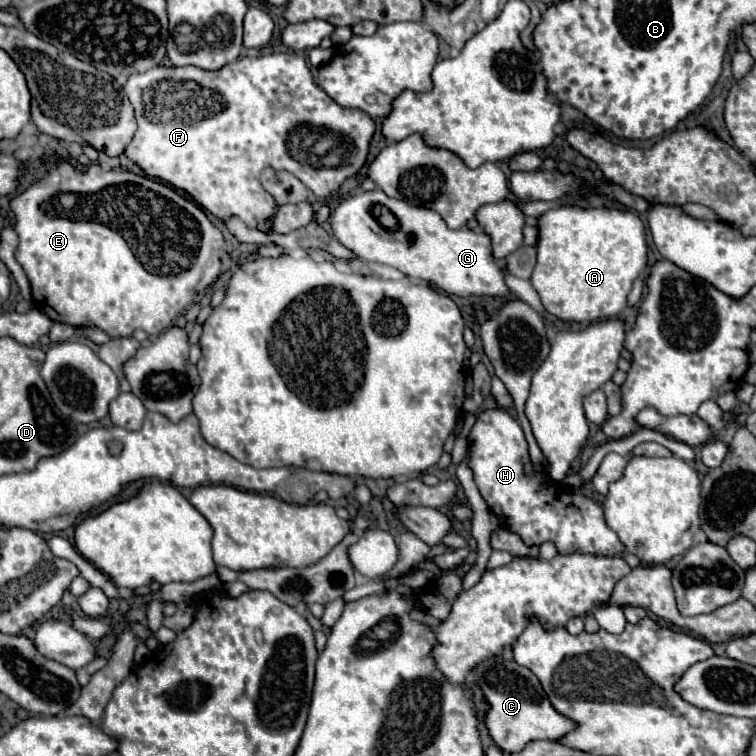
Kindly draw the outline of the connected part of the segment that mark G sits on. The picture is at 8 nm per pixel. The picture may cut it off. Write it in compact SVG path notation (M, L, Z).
M381 189L347 197L331 215L331 229L341 245L357 257L399 269L407 277L435 283L447 295L457 297L509 297L505 269L493 259L487 233L449 229L439 213L389 199Z

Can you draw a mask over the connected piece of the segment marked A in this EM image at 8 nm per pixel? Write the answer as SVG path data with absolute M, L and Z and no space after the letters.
M561 205L543 213L537 227L537 265L531 283L545 311L579 323L617 317L627 307L633 281L647 267L647 239L639 215L623 209Z

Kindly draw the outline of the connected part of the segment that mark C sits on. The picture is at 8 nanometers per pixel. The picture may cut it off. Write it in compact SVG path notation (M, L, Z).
M501 655L491 657L483 663L479 663L467 677L469 683L479 683L485 699L489 701L491 709L487 713L487 729L497 743L497 747L505 753L517 753L521 751L527 743L537 741L537 739L549 739L549 741L559 741L563 739L569 731L577 729L577 723L561 713L555 711L551 705L547 693L543 691L539 679L527 669L517 665L515 661L507 661Z

